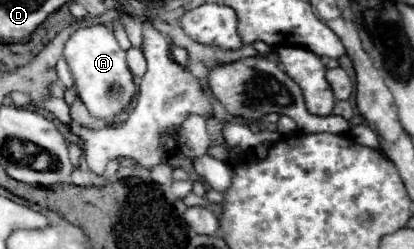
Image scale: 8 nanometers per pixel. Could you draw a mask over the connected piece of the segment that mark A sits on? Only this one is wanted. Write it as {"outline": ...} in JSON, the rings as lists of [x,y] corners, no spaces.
{"outline":[[[104,24],[78,28],[64,44],[64,58],[74,74],[78,96],[84,100],[84,104],[94,116],[118,116],[126,108],[126,104],[134,96],[134,82],[132,72],[126,64],[126,52],[118,46],[112,28]]]}

